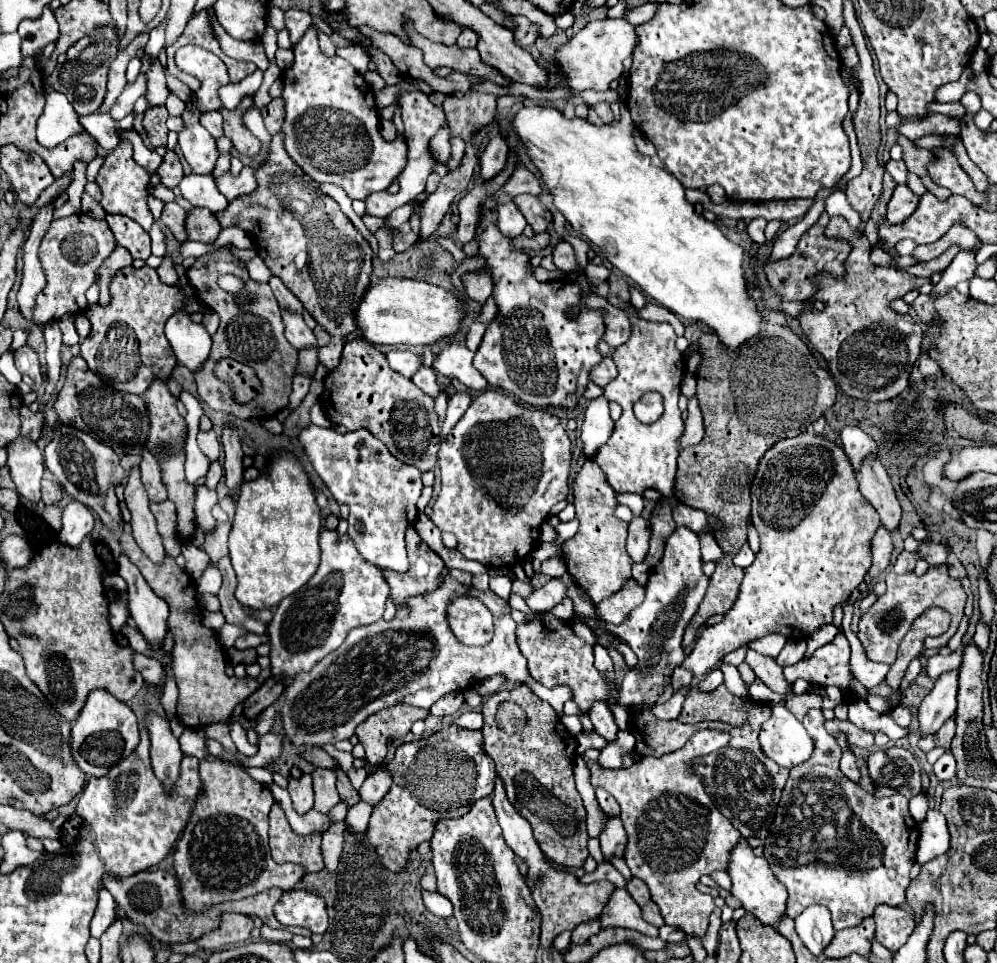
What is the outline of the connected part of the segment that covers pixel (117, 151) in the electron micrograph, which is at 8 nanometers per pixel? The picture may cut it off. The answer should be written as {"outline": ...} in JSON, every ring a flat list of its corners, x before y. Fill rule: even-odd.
{"outline":[[122,140,108,156,106,156,106,162,104,166,98,170,98,176,94,180,100,190,102,190,102,198,100,198,100,204,104,208,106,214,122,214,122,216,128,216,132,218,134,222,138,222,144,230,150,230,154,218,152,218,152,212,148,208,148,186,150,186,150,176,146,172,146,168,138,166,132,158,132,144,128,140]]}

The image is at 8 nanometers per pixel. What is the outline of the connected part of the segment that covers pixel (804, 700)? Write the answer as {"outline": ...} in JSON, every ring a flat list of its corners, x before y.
{"outline":[[804,692,804,694,794,694,790,700,788,700,788,710,792,710,792,714,796,716,796,718,804,718,804,714,806,714,806,710,808,708,814,708,814,706,822,706,822,698,820,698,820,694,808,694,808,692]]}

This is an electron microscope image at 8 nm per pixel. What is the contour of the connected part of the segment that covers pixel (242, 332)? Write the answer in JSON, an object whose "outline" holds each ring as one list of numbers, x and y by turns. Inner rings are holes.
{"outline":[[224,250,212,252,208,256,198,258,198,262,186,272,186,276,188,276,190,284,196,290,196,296,202,296,206,306,220,314,220,328,212,336,214,344,212,344,210,358,206,360,202,372,198,372,198,376,196,376,198,396,210,408,220,410,224,414,232,414,232,416,236,416,240,420,248,420,250,416,270,418,278,410,286,408,288,396,292,392,292,376,294,376,294,368,296,368,296,362,298,362,298,352,284,338,282,312,280,312,280,306,278,306,270,286,252,280,248,270,238,266,238,258,232,256,230,252,224,252],[222,274,234,274,234,276,246,280,248,296,256,296,256,300,250,302,250,304,244,304,244,306,236,306,236,296,224,292,218,286,218,278],[220,358,232,358,236,362,252,366,256,370,256,374,258,374,260,382,262,382,262,392,254,400,250,400,246,404,236,404,232,388,228,388,226,382,220,382,216,378,216,374,214,374,214,366,216,366,216,362]]}

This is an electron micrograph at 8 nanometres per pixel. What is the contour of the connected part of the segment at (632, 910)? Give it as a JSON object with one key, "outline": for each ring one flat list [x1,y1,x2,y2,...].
{"outline":[[616,888,612,898,608,900,604,912,600,914,600,924,602,928,632,928,638,930,646,936,658,936,658,928,648,924,642,918,640,906,634,902,634,898,624,890,624,888]]}

